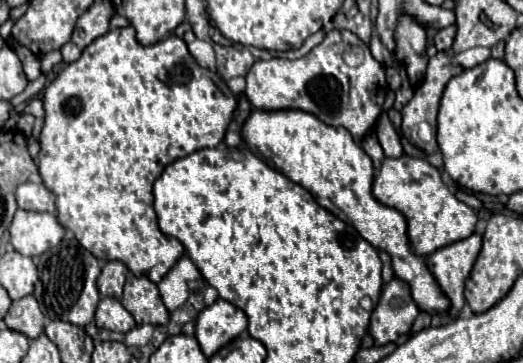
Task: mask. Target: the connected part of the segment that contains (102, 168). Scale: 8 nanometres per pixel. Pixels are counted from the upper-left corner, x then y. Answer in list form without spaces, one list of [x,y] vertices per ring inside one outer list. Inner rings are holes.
[[[132,27],[124,29],[114,29],[108,31],[106,35],[98,37],[94,43],[91,43],[84,49],[82,57],[74,63],[68,63],[64,71],[50,83],[50,87],[44,91],[44,111],[46,111],[46,123],[40,133],[40,155],[38,155],[38,169],[42,175],[44,185],[56,195],[56,209],[58,209],[58,221],[62,227],[70,229],[80,245],[88,249],[94,257],[104,259],[104,261],[122,261],[136,277],[148,277],[154,283],[160,283],[162,277],[176,265],[180,255],[184,253],[182,243],[176,237],[170,237],[160,231],[158,227],[158,217],[154,211],[154,195],[152,195],[152,185],[160,177],[166,165],[172,161],[186,157],[198,149],[204,147],[218,147],[224,141],[226,129],[234,117],[236,111],[236,99],[226,97],[210,79],[210,69],[202,67],[196,63],[196,59],[190,55],[184,39],[180,37],[168,37],[164,41],[158,41],[154,45],[140,45],[136,41],[136,31]]]

